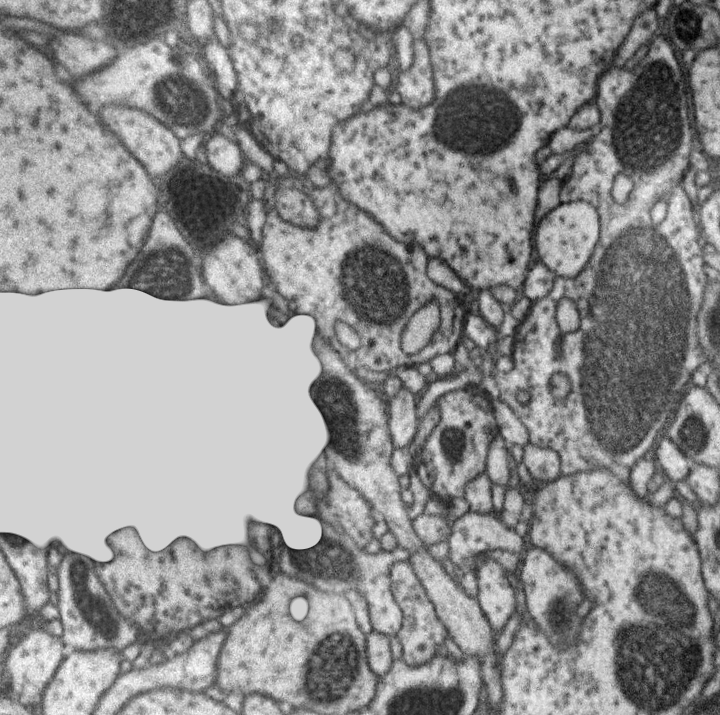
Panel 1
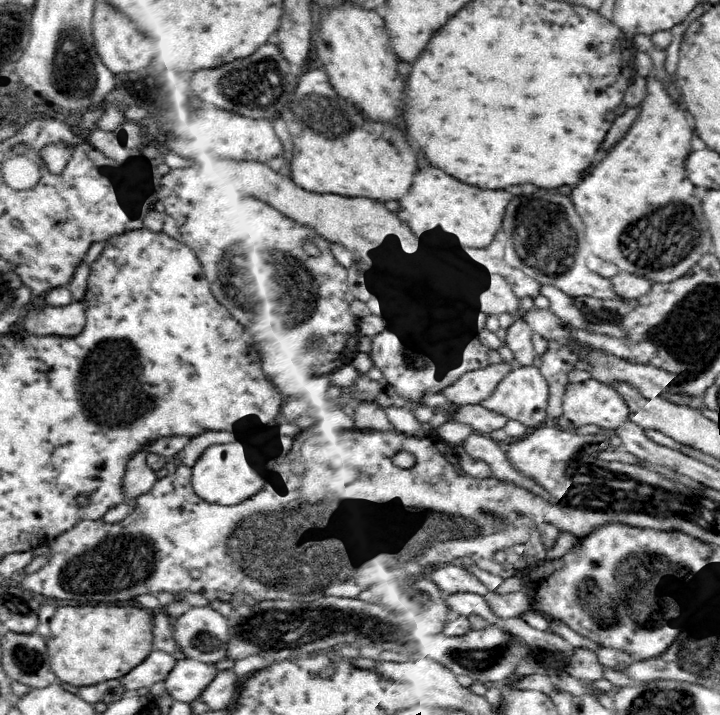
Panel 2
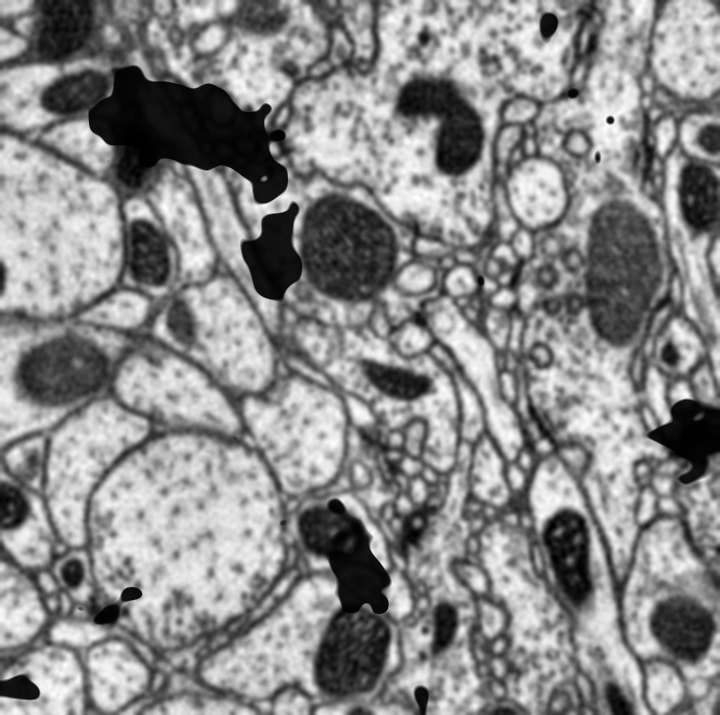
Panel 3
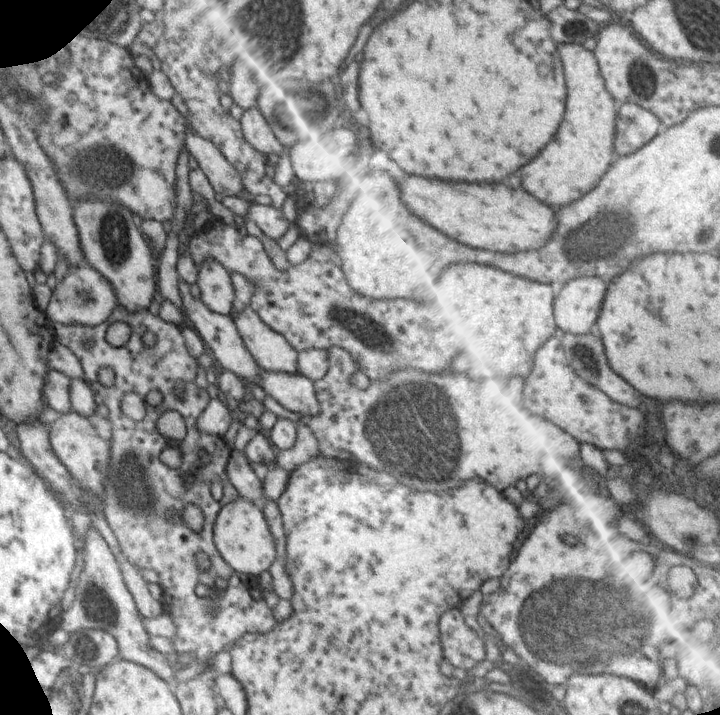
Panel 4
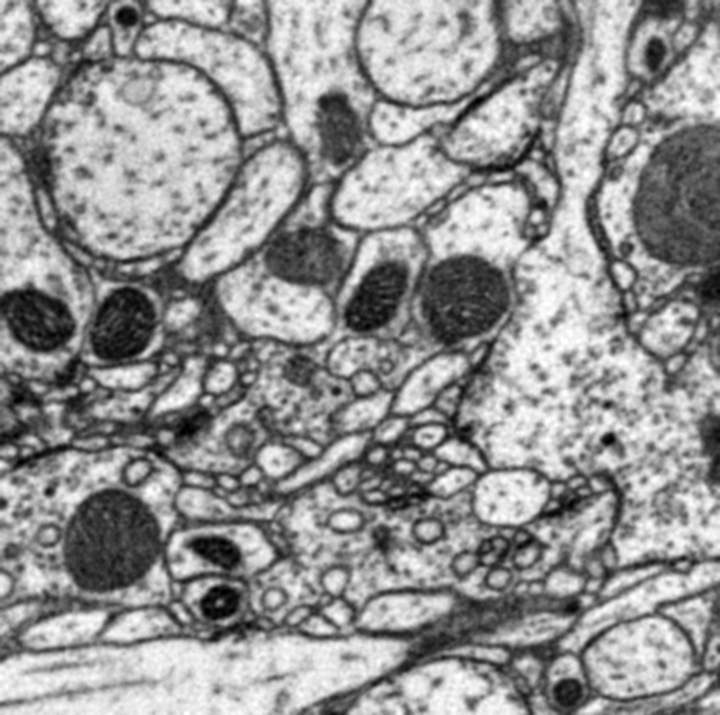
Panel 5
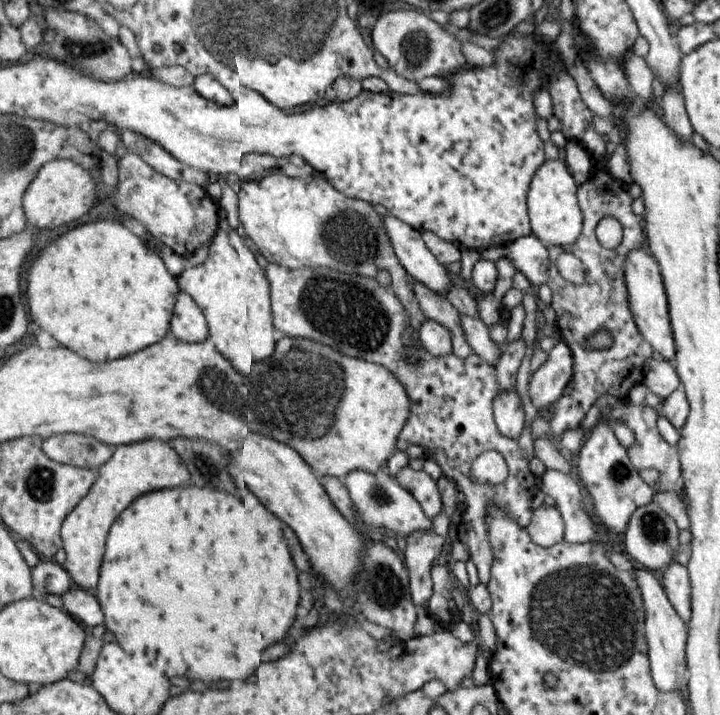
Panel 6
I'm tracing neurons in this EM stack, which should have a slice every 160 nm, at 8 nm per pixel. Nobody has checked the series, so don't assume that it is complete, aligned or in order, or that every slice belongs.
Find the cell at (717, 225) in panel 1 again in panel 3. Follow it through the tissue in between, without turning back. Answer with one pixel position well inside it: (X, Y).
(705, 136)

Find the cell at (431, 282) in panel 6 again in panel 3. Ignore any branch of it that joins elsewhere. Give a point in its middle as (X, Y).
(476, 354)

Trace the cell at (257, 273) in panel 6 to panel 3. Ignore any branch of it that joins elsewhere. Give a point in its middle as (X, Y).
(215, 325)

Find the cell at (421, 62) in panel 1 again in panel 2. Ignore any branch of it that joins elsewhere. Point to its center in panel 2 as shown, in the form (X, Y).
(64, 322)

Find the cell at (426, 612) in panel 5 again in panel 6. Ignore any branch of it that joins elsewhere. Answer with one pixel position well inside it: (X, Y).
(647, 297)

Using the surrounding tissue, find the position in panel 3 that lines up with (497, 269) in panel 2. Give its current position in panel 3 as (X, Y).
(364, 482)

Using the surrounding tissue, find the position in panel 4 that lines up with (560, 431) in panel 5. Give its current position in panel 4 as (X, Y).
(333, 566)

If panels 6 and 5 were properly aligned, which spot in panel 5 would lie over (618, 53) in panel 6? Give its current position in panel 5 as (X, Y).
(671, 541)

